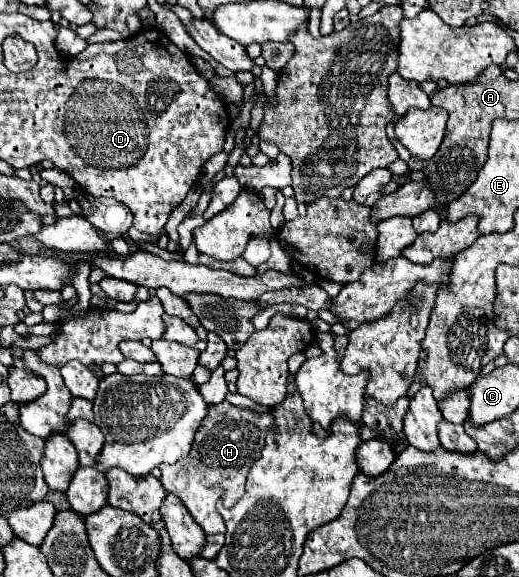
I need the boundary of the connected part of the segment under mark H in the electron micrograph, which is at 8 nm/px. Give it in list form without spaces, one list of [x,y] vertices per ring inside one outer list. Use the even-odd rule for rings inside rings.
[[[227,400],[211,404],[207,418],[201,422],[195,432],[191,452],[175,464],[159,466],[163,476],[161,484],[167,492],[179,496],[197,524],[205,534],[217,534],[225,530],[225,522],[219,516],[215,502],[221,498],[225,507],[232,507],[245,493],[245,480],[251,470],[251,464],[261,458],[267,432],[275,426],[271,412],[253,412],[229,404]]]

